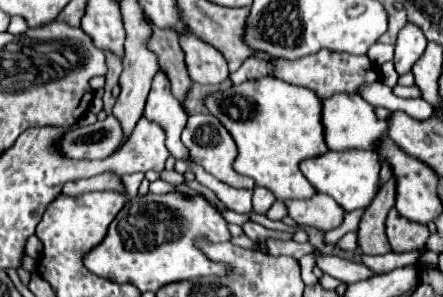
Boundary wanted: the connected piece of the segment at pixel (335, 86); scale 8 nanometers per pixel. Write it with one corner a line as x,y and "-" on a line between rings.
320,50
316,54
304,56
300,60
272,60
276,70
274,76
282,78
294,86
304,86
316,92
320,98
328,98
336,92
350,92
354,94
362,84
378,80
378,70
370,62
368,56
354,56
346,52
330,52
330,50

